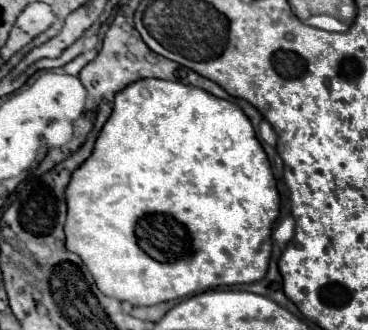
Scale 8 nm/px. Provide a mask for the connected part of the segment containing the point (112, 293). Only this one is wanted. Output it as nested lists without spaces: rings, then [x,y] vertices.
[[[141,79],[127,85],[123,91],[115,95],[113,113],[107,119],[103,131],[99,133],[91,157],[71,175],[71,181],[65,189],[65,201],[67,201],[67,221],[65,221],[67,249],[83,259],[85,267],[91,271],[95,285],[103,295],[127,301],[131,305],[157,305],[163,301],[191,297],[215,287],[241,285],[263,279],[271,257],[271,229],[279,215],[277,183],[267,153],[263,151],[259,139],[255,137],[253,125],[247,119],[247,115],[227,99],[219,99],[199,87],[173,83],[165,79]]]

